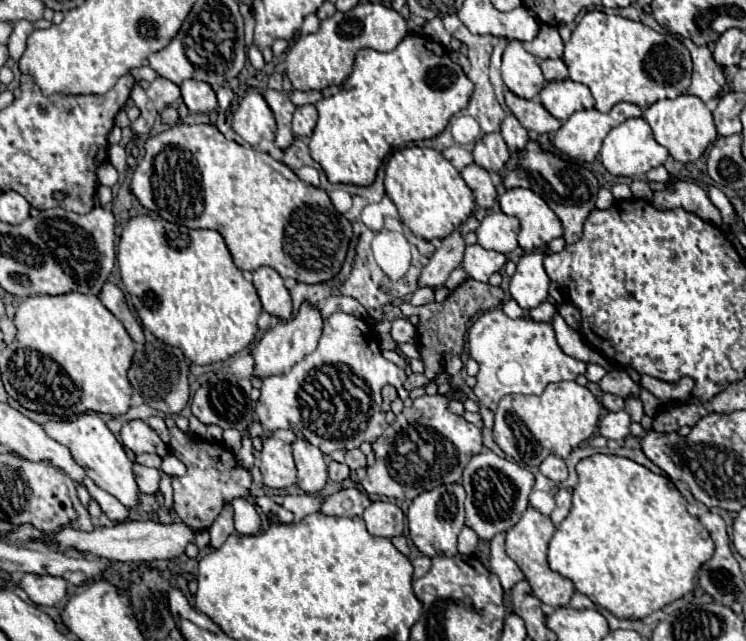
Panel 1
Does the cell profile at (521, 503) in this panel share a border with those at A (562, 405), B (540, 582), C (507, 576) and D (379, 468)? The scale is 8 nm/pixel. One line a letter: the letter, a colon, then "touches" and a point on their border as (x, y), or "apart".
A: touches (518, 464)
B: touches (518, 520)
C: touches (497, 534)
D: touches (467, 464)

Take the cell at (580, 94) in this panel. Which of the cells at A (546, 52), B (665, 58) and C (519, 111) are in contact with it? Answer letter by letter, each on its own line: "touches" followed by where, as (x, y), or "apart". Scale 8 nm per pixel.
A: apart
B: touches (588, 89)
C: touches (547, 110)

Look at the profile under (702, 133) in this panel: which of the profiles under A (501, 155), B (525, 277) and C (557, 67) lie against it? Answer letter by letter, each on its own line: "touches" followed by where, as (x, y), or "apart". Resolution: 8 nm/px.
A: apart
B: apart
C: apart

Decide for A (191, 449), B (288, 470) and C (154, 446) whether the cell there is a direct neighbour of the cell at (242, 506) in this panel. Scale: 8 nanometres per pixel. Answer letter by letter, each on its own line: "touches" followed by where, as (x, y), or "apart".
A: touches (239, 497)
B: apart
C: apart

